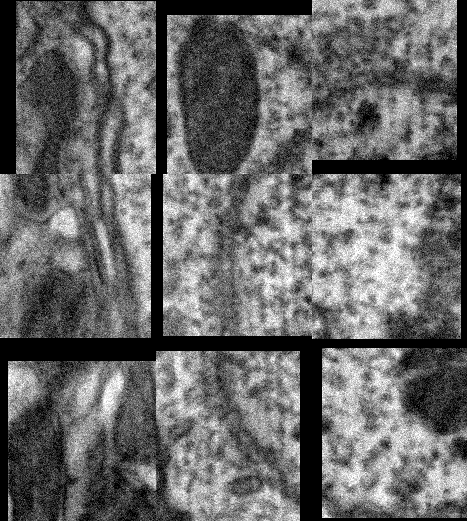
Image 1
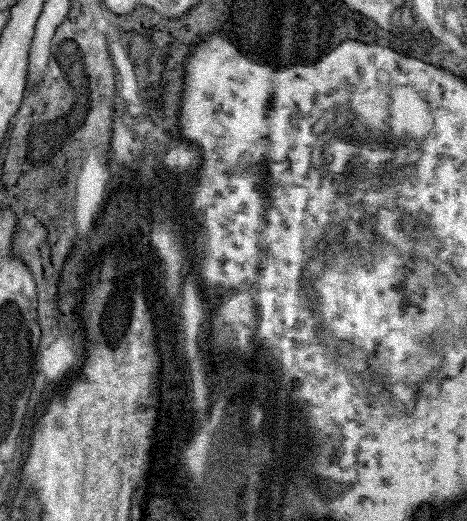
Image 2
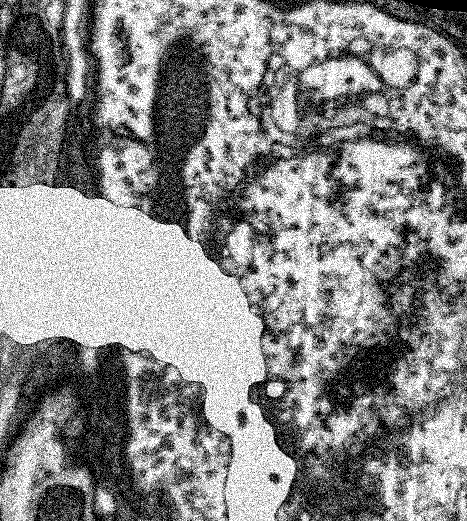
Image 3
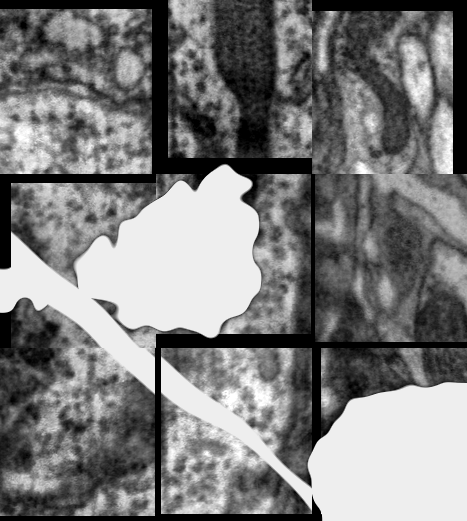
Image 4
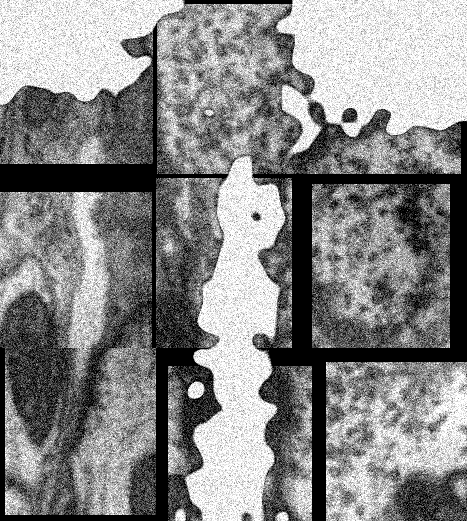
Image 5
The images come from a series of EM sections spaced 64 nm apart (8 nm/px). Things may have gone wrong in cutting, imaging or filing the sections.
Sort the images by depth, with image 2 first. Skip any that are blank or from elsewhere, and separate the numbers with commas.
2, 5, 3, 4, 1

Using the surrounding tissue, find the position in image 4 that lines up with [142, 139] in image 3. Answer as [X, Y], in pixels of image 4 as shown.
[282, 84]

